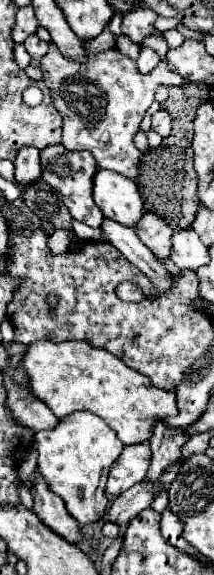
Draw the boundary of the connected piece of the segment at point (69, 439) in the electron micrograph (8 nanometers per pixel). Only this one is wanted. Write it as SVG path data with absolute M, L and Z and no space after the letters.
M78 411L62 419L56 429L36 433L34 447L38 449L38 473L46 481L48 489L64 501L68 513L80 525L98 523L108 507L104 491L108 471L124 447L114 429L94 413Z

